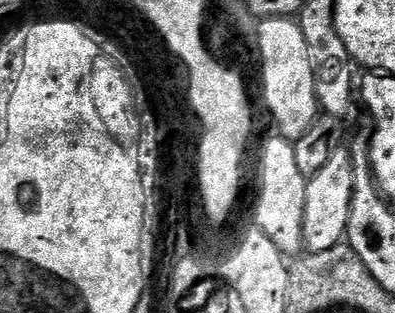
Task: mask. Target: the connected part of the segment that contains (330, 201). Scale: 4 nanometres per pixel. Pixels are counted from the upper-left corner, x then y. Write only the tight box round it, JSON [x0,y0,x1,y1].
[302,147,355,252]

